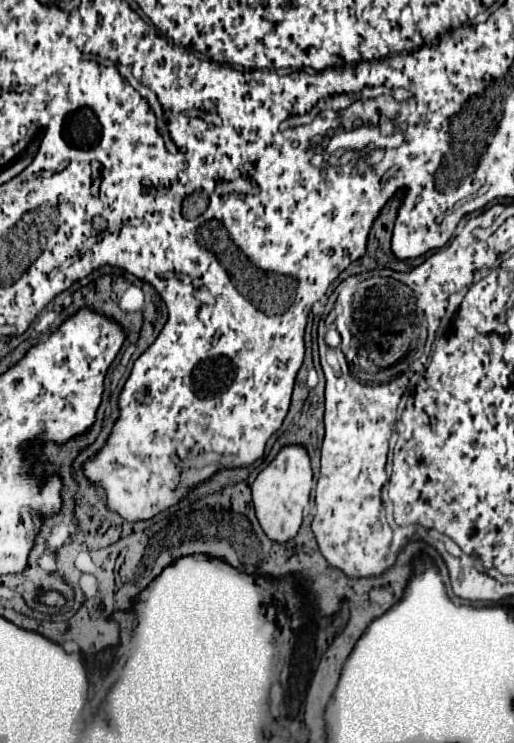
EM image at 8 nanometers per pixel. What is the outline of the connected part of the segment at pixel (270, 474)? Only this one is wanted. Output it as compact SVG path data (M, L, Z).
M302 444L284 446L276 454L276 458L256 476L252 484L252 500L254 500L256 516L270 540L288 542L290 538L296 536L302 524L304 506L310 500L310 490L312 490L312 466L310 466L310 456L306 446Z

